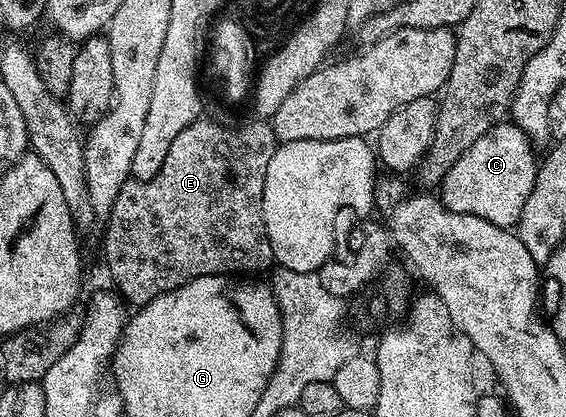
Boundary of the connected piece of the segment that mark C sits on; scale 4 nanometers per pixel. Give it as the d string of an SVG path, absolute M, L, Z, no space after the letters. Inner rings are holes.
M511 121L497 122L485 134L478 136L478 140L474 140L471 150L458 156L458 160L449 168L448 175L444 177L442 183L444 205L449 210L463 214L473 214L475 210L480 210L482 218L498 227L507 229L515 227L520 221L522 208L526 208L526 196L530 196L536 179L538 158L532 155L532 150L534 150L533 143L529 142L528 137Z

